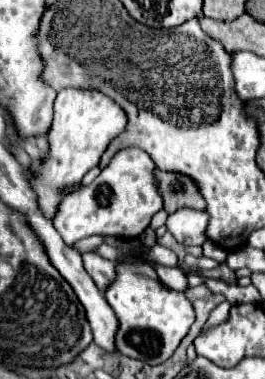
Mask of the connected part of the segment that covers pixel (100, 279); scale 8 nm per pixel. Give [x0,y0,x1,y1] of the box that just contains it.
[85,253,117,291]

